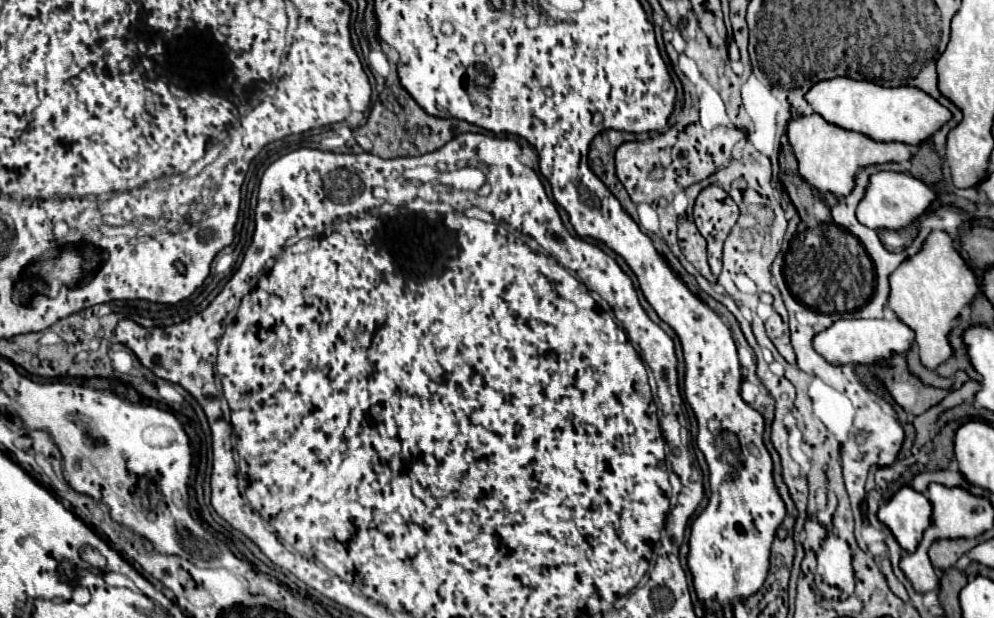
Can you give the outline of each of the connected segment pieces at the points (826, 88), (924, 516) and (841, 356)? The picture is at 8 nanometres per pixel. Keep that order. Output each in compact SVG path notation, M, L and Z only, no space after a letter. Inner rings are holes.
M849 77L821 81L807 91L805 99L825 121L849 131L863 133L875 141L901 141L919 145L923 139L931 137L945 121L951 119L949 109L945 109L941 103L937 103L917 87L881 87Z
M905 485L877 511L877 519L891 531L905 551L913 553L923 531L929 527L931 503L923 493Z
M839 319L829 329L813 337L813 349L833 365L847 363L875 363L889 359L893 351L907 353L913 345L915 333L899 319Z

